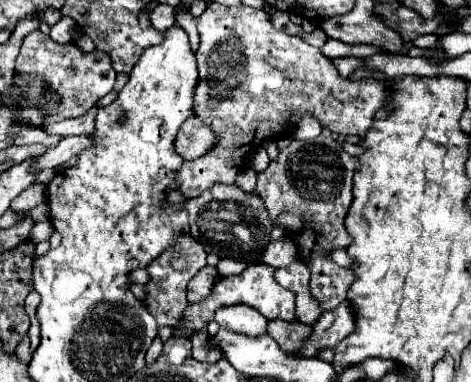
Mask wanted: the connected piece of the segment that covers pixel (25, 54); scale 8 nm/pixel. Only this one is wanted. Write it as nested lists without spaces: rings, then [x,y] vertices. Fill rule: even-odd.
[[[35,30],[25,36],[21,52],[17,56],[17,74],[43,74],[49,82],[51,92],[57,92],[59,102],[49,100],[49,114],[45,122],[57,122],[61,118],[77,118],[89,112],[99,98],[109,94],[115,86],[115,70],[111,68],[111,58],[95,50],[91,54],[81,52],[75,44],[57,44],[41,30]]]

